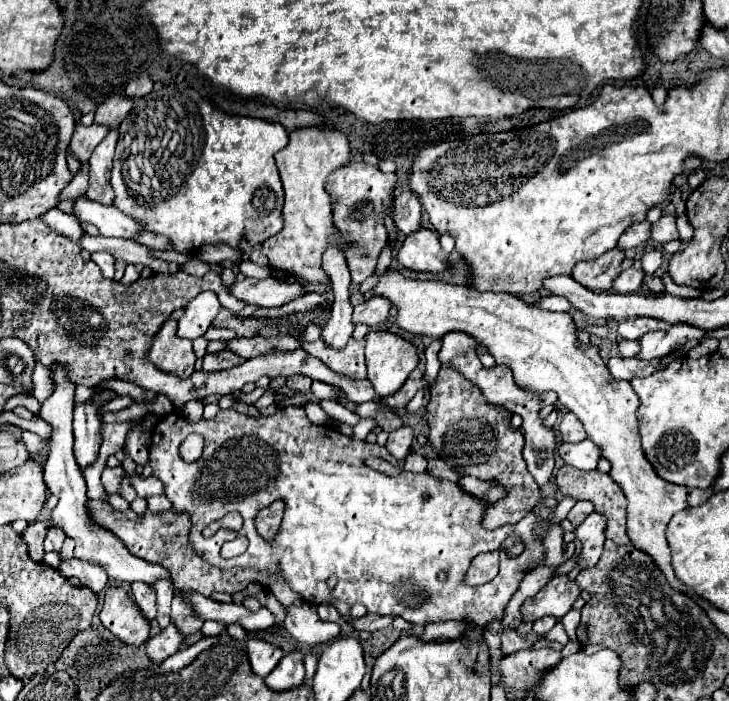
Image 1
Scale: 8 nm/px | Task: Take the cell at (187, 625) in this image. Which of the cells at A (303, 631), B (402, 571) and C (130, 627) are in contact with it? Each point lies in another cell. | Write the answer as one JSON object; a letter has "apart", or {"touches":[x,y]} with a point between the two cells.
{"A":"apart","B":"apart","C":"apart"}

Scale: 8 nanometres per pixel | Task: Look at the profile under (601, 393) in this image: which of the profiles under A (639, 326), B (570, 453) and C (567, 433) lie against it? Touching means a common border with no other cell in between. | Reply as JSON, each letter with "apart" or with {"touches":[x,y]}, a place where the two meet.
{"A":"apart","B":{"touches":[596,445]},"C":{"touches":[580,421]}}

